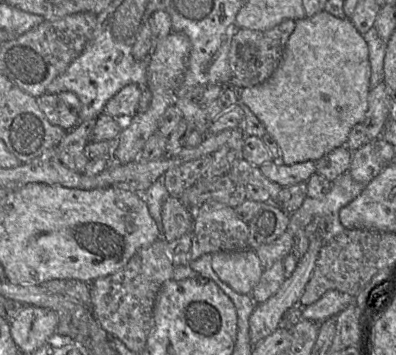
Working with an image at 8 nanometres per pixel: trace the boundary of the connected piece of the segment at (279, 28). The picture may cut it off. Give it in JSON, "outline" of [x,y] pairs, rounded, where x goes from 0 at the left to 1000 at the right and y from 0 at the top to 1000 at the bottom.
{"outline":[[[722,54],[694,76],[667,87],[598,79],[586,99],[576,146],[581,239],[606,254],[672,231],[699,192],[720,124],[745,70],[745,56]]]}

